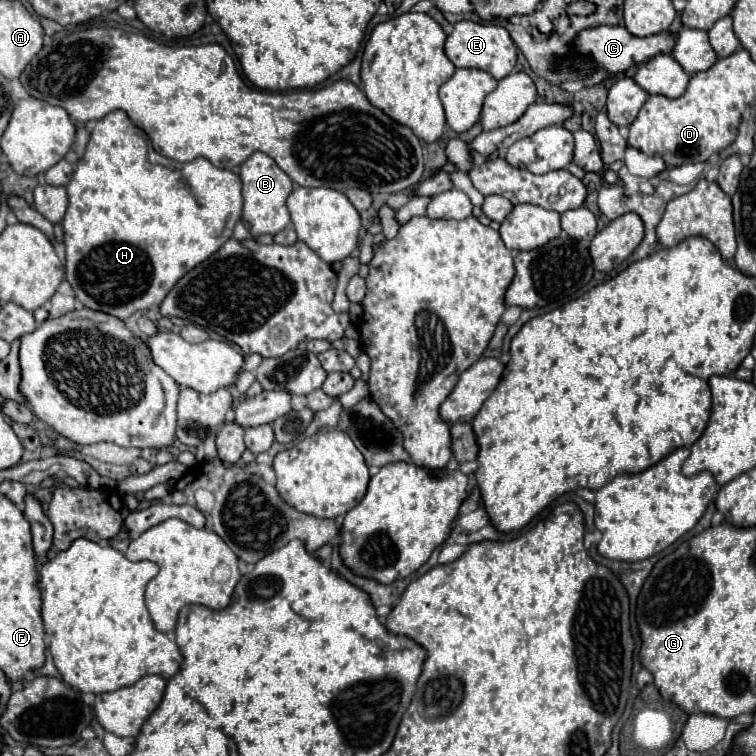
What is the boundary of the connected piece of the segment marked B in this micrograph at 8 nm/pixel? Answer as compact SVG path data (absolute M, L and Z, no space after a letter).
M255 152L241 164L241 180L243 180L243 224L251 232L251 236L261 234L277 234L285 226L289 226L289 210L285 206L287 196L293 192L293 180L263 152Z

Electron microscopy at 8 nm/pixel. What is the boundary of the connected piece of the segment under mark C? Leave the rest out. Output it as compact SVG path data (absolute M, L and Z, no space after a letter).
M623 26L589 28L589 30L579 32L577 40L575 40L575 52L579 56L593 56L597 68L607 70L607 78L615 76L615 74L619 74L619 72L623 72L631 66L643 64L643 62L647 62L649 58L653 58L661 52L671 52L673 46L675 46L675 34L671 34L671 32L659 32L659 34L653 34L653 36L639 38L639 36L629 34L627 28L623 28Z

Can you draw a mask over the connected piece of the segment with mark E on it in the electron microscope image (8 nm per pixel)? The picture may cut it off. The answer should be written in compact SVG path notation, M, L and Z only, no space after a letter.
M463 20L455 24L453 34L447 36L445 54L457 68L479 68L489 72L497 80L505 78L515 68L517 62L517 46L503 26L477 24L471 20Z

